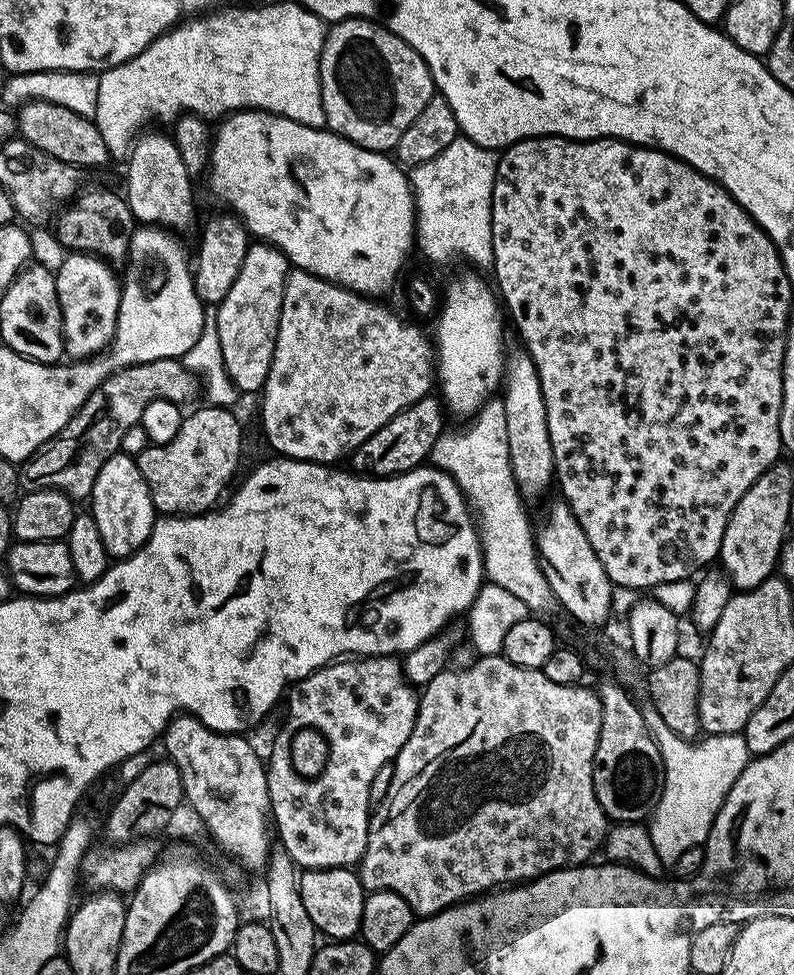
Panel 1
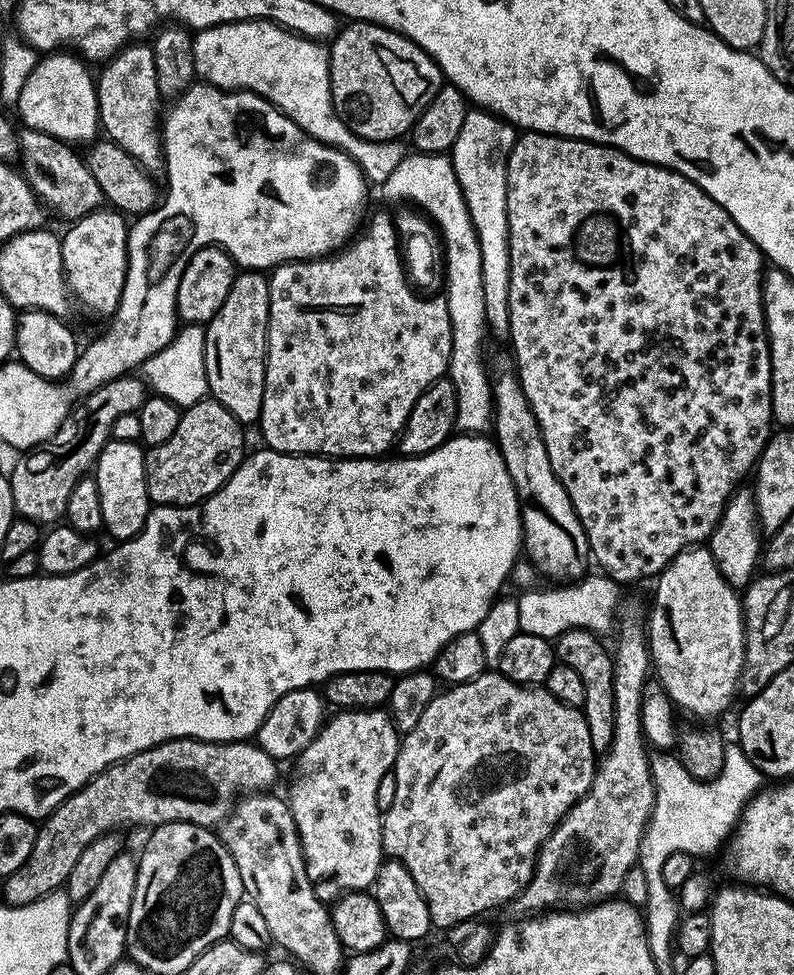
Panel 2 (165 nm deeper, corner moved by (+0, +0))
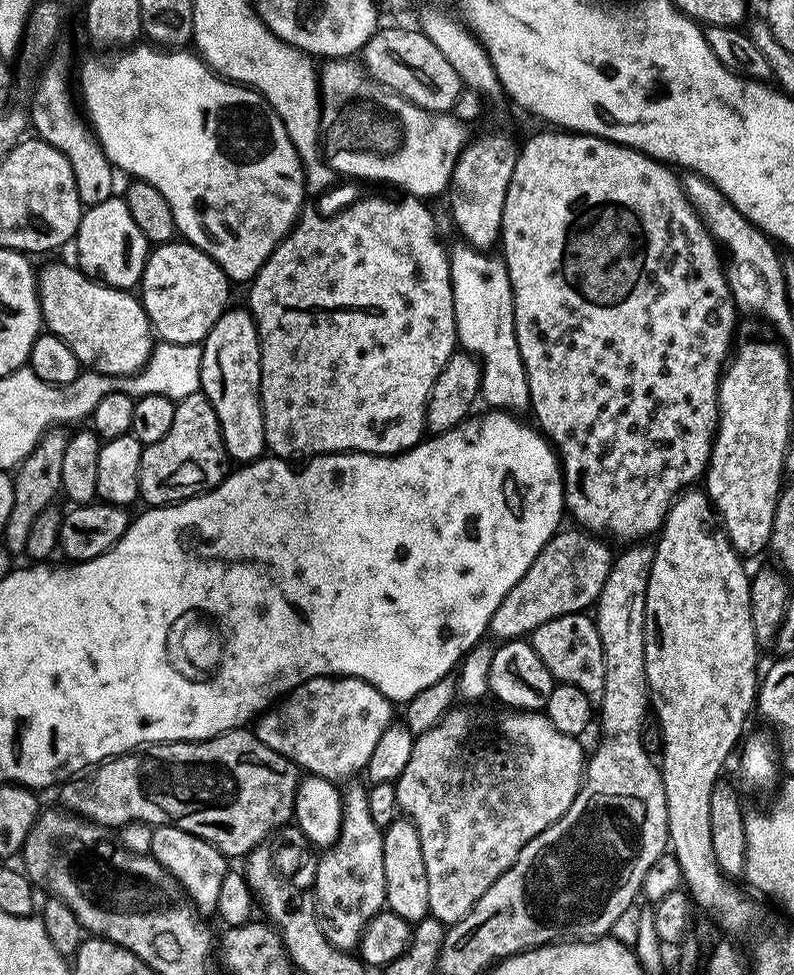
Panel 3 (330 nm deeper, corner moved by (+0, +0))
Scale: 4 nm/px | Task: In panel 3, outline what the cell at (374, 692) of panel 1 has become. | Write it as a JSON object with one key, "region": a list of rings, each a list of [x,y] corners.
{"region":[[[349,783],[343,789],[344,813],[340,823],[338,838],[329,848],[319,853],[320,861],[314,865],[316,882],[314,885],[314,899],[316,902],[316,915],[320,918],[320,929],[324,937],[336,948],[344,952],[359,949],[360,939],[364,928],[385,907],[386,898],[386,870],[382,870],[382,842],[383,831],[370,818],[370,802],[368,801],[368,788],[365,785]]]}

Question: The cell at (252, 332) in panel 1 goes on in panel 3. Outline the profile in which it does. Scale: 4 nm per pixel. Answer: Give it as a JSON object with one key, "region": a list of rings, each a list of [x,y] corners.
{"region":[[[229,307],[203,340],[200,391],[214,406],[229,461],[246,465],[265,455],[264,411],[260,405],[260,339],[256,320],[247,307]]]}

